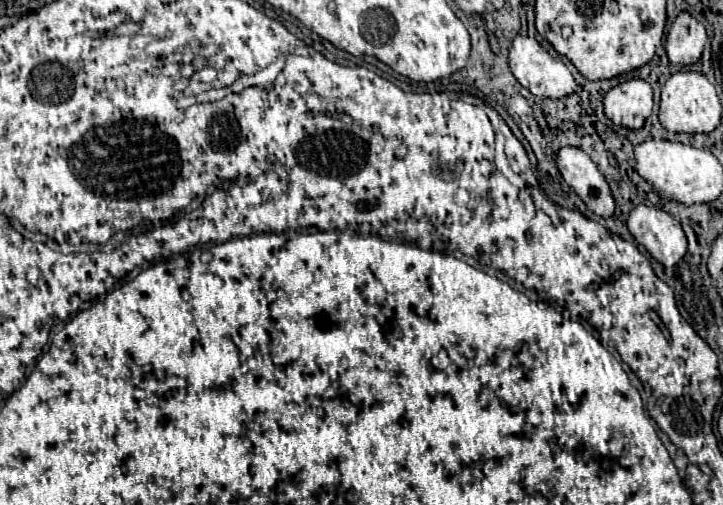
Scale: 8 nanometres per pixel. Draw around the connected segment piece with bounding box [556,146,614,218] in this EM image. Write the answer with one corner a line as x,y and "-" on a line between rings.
564,146
558,152
556,164
566,184
574,188
574,192
594,214
602,218
610,218
614,214
614,198
610,188
586,152
574,146

